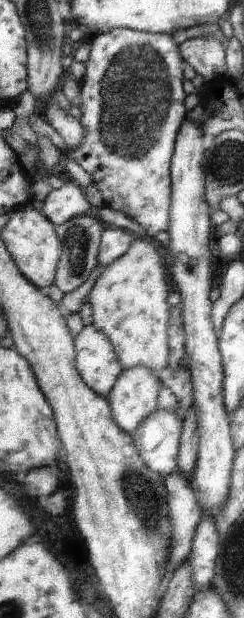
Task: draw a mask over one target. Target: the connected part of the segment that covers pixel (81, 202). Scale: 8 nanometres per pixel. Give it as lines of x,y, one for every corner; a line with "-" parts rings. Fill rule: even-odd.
70,181
58,189
52,189
43,203
41,213
53,225
61,225
70,218
87,214
91,207
84,196
83,188

